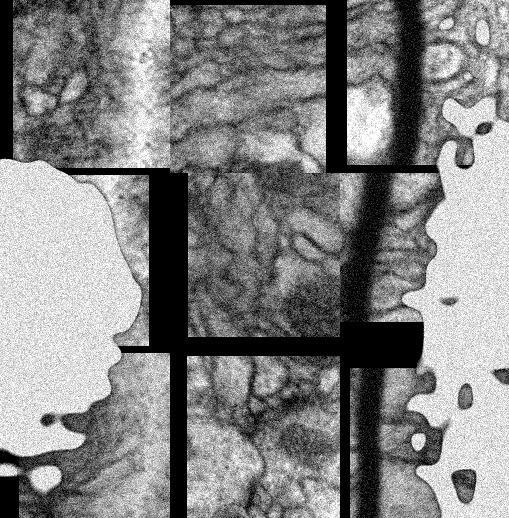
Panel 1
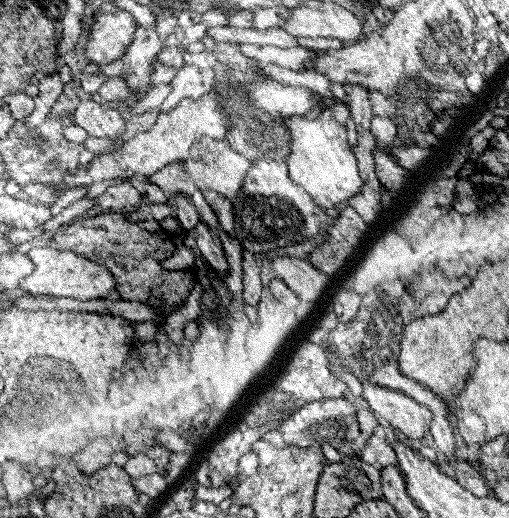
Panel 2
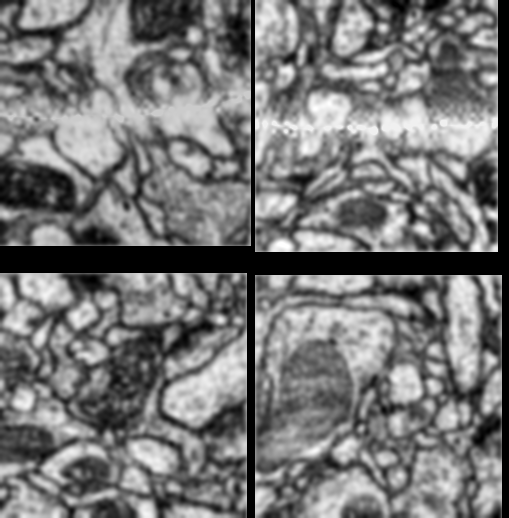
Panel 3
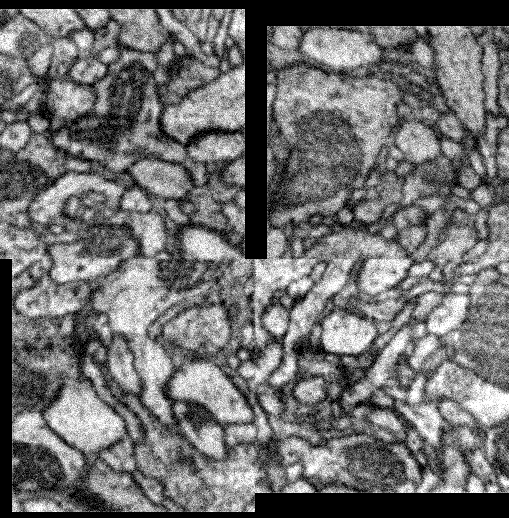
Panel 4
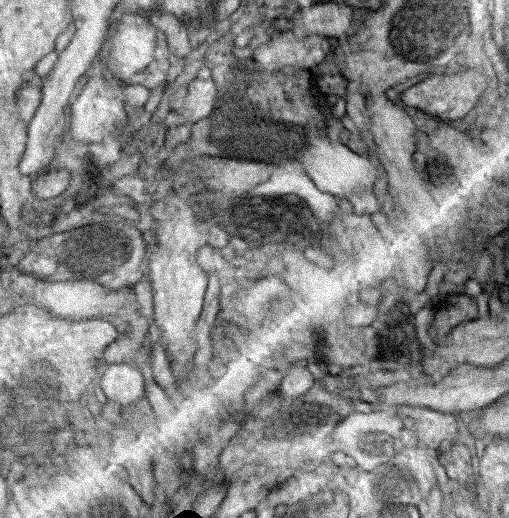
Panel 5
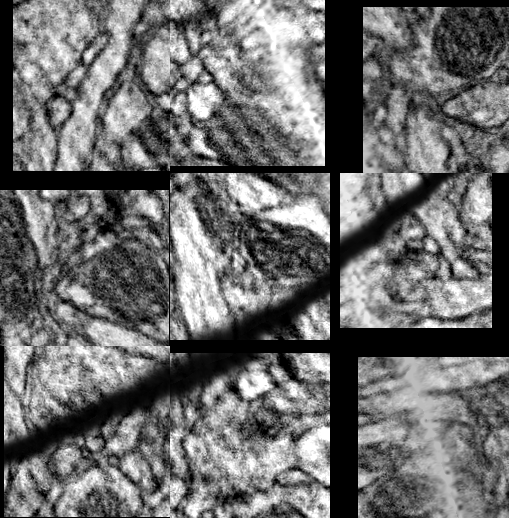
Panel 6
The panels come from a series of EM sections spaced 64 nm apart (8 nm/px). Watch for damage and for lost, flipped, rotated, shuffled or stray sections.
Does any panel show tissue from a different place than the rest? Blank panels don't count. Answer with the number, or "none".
none

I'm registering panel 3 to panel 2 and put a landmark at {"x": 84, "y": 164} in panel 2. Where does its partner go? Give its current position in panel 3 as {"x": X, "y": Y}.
{"x": 332, "y": 143}

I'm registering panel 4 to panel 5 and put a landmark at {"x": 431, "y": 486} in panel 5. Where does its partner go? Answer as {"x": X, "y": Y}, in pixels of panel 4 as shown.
{"x": 169, "y": 235}

